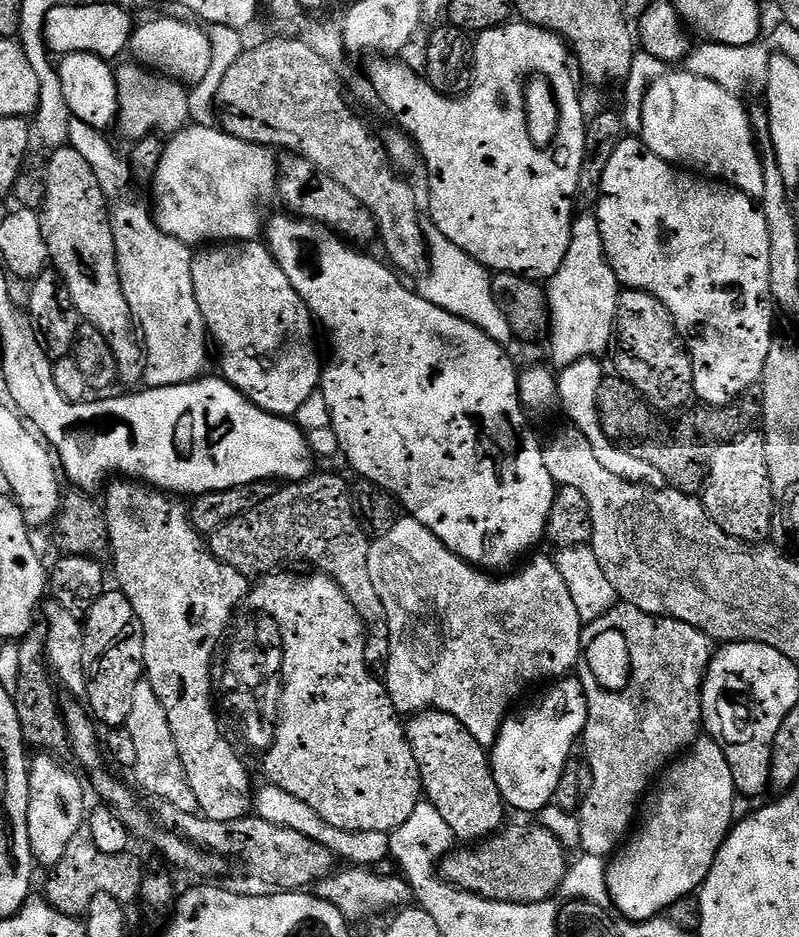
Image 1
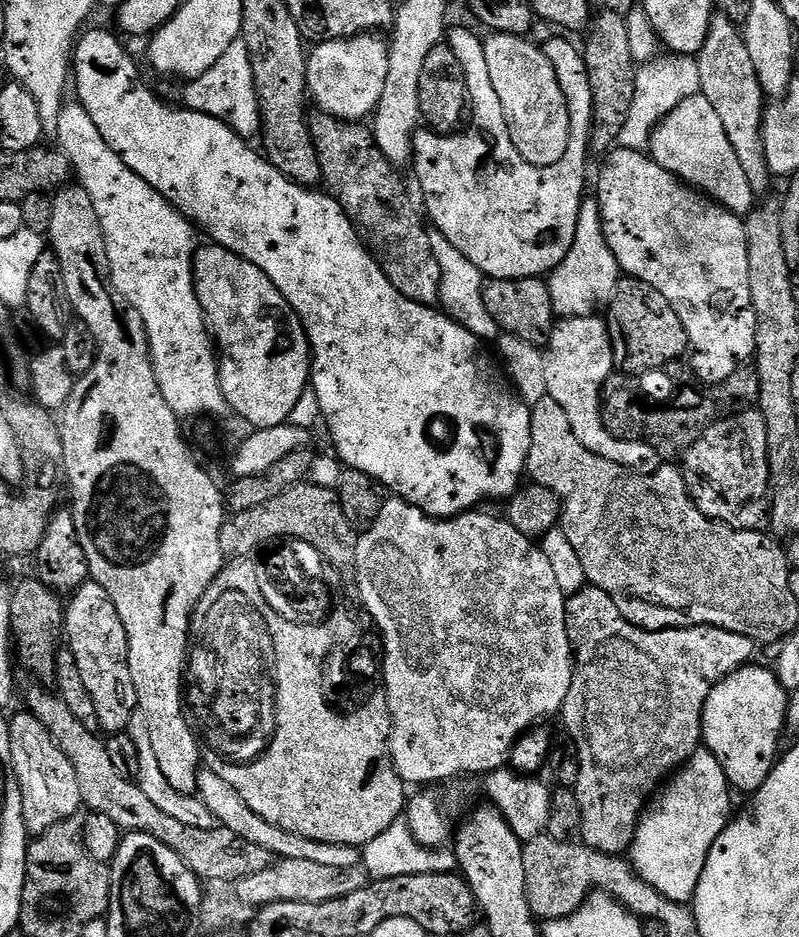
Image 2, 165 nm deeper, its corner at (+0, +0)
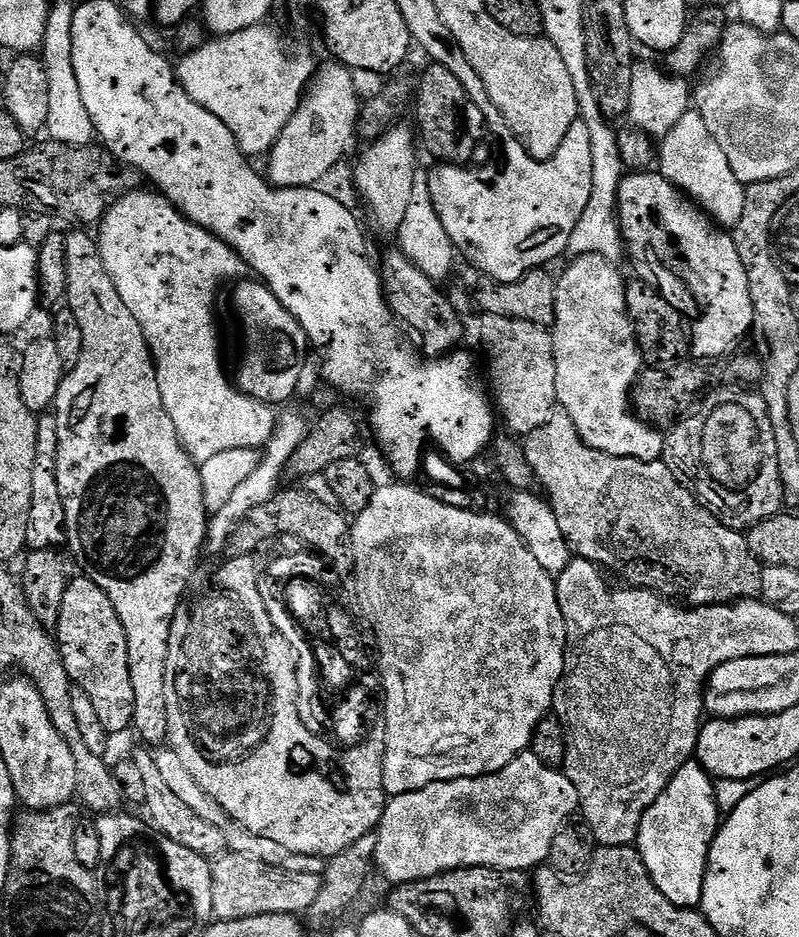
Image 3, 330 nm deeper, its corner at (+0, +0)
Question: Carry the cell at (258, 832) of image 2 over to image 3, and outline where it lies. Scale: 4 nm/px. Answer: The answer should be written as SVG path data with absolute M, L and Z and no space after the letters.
M157 747L154 755L158 774L162 774L166 786L170 786L170 791L182 802L186 802L186 806L190 806L190 810L194 810L194 814L198 814L198 818L206 818L206 822L210 822L210 826L218 826L227 851L253 856L282 870L323 877L324 871L328 868L328 860L325 857L314 854L294 854L290 850L286 850L286 846L278 846L278 842L272 841L271 838L258 838L258 834L250 834L250 830L246 830L234 818L230 818L226 814L226 810L222 810L222 806L218 806L218 802L214 802L214 798L210 798L210 794L206 794L206 790L202 790L202 786L198 786L198 782L190 774L190 770L186 770L186 765L178 759L178 754L174 754L171 748Z

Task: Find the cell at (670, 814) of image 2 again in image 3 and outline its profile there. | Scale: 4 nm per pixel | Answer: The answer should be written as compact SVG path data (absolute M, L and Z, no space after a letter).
M695 762L683 764L678 774L670 778L666 790L658 794L654 806L642 814L634 847L642 854L642 862L646 862L650 878L654 878L654 886L658 886L674 906L699 909L708 855L721 823L713 777Z

